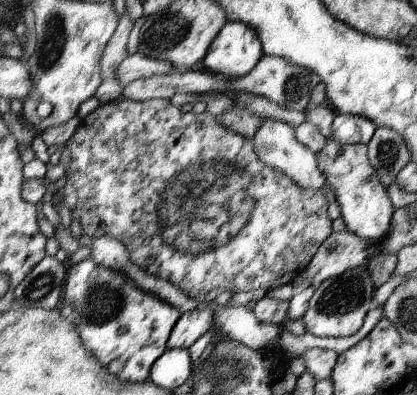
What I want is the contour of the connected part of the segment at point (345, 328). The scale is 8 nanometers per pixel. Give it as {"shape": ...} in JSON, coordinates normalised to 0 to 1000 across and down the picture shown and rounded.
{"shape":[[[854,676],[825,686],[820,696],[782,706],[748,747],[736,790],[729,792],[731,841],[753,851],[844,851],[863,835],[873,800],[887,785],[887,765],[897,749],[897,724],[887,684],[878,676]]]}

